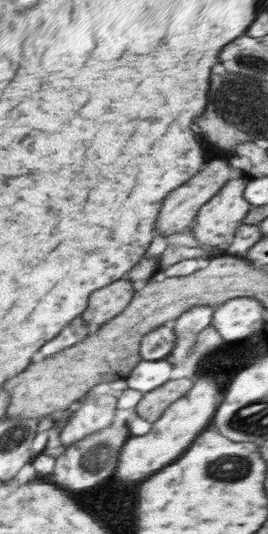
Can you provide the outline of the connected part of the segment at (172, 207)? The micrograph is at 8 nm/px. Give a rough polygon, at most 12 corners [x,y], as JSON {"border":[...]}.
{"border":[[212,157],[206,171],[170,191],[158,236],[188,231],[200,207],[233,177]]}

